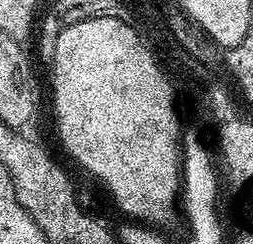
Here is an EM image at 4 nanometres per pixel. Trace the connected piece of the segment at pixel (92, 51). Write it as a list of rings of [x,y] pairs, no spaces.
[[[93,17],[85,18],[81,22],[73,22],[59,30],[56,41],[56,53],[53,60],[55,70],[51,73],[51,89],[55,92],[55,121],[59,124],[59,137],[63,140],[65,148],[71,152],[71,157],[83,169],[88,169],[109,192],[115,196],[115,201],[119,204],[119,209],[123,213],[128,213],[128,218],[139,223],[159,223],[171,213],[171,208],[175,205],[175,196],[181,193],[181,128],[179,129],[180,106],[171,106],[171,92],[167,85],[163,85],[163,77],[159,77],[159,69],[151,65],[151,57],[143,53],[143,45],[131,37],[133,29],[125,27],[123,22],[117,19]]]

